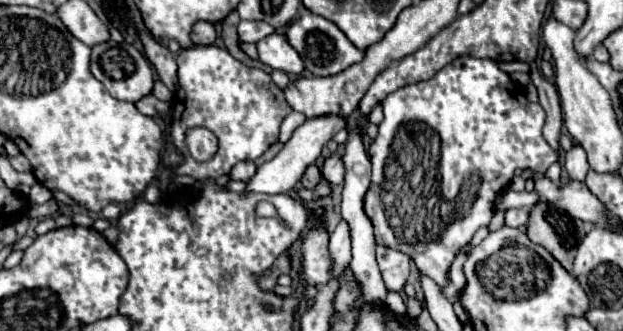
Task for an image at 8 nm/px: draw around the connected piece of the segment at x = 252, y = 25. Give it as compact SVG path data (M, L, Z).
M241 21L239 23L239 41L243 43L259 43L275 29L263 21Z

